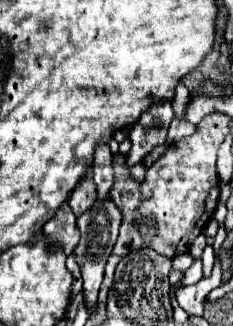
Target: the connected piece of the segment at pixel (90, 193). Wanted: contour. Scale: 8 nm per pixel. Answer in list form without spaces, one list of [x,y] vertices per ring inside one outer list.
[[[87,173],[87,177],[79,183],[79,187],[71,193],[71,199],[69,199],[69,207],[73,209],[75,217],[83,215],[87,209],[91,209],[91,205],[95,203],[97,199],[97,189],[95,189],[95,183],[91,179],[91,173]]]

